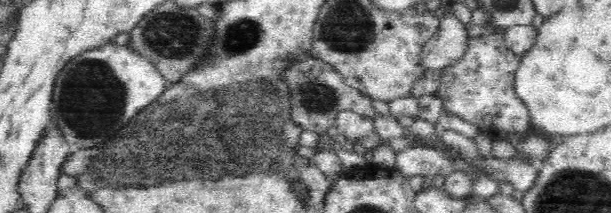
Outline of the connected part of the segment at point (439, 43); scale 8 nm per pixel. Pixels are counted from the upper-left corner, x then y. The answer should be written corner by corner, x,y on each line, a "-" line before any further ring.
455,16
439,20
438,30
424,43
421,60
431,70
442,70
457,64
466,54
469,32

